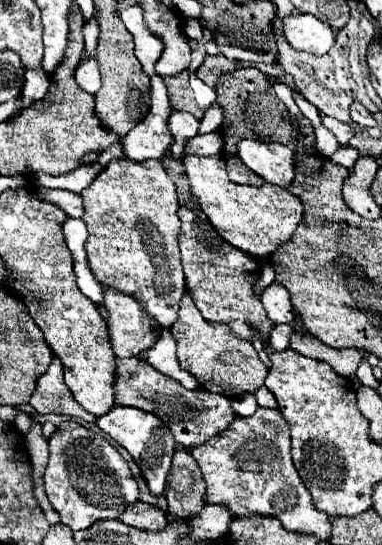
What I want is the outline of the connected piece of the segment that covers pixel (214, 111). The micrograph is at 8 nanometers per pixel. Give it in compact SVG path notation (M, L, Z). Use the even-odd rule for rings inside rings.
M213 103L205 111L205 117L201 119L199 133L213 133L213 131L217 131L221 127L221 123L223 123L223 117L225 117L225 111L219 107L219 103Z

